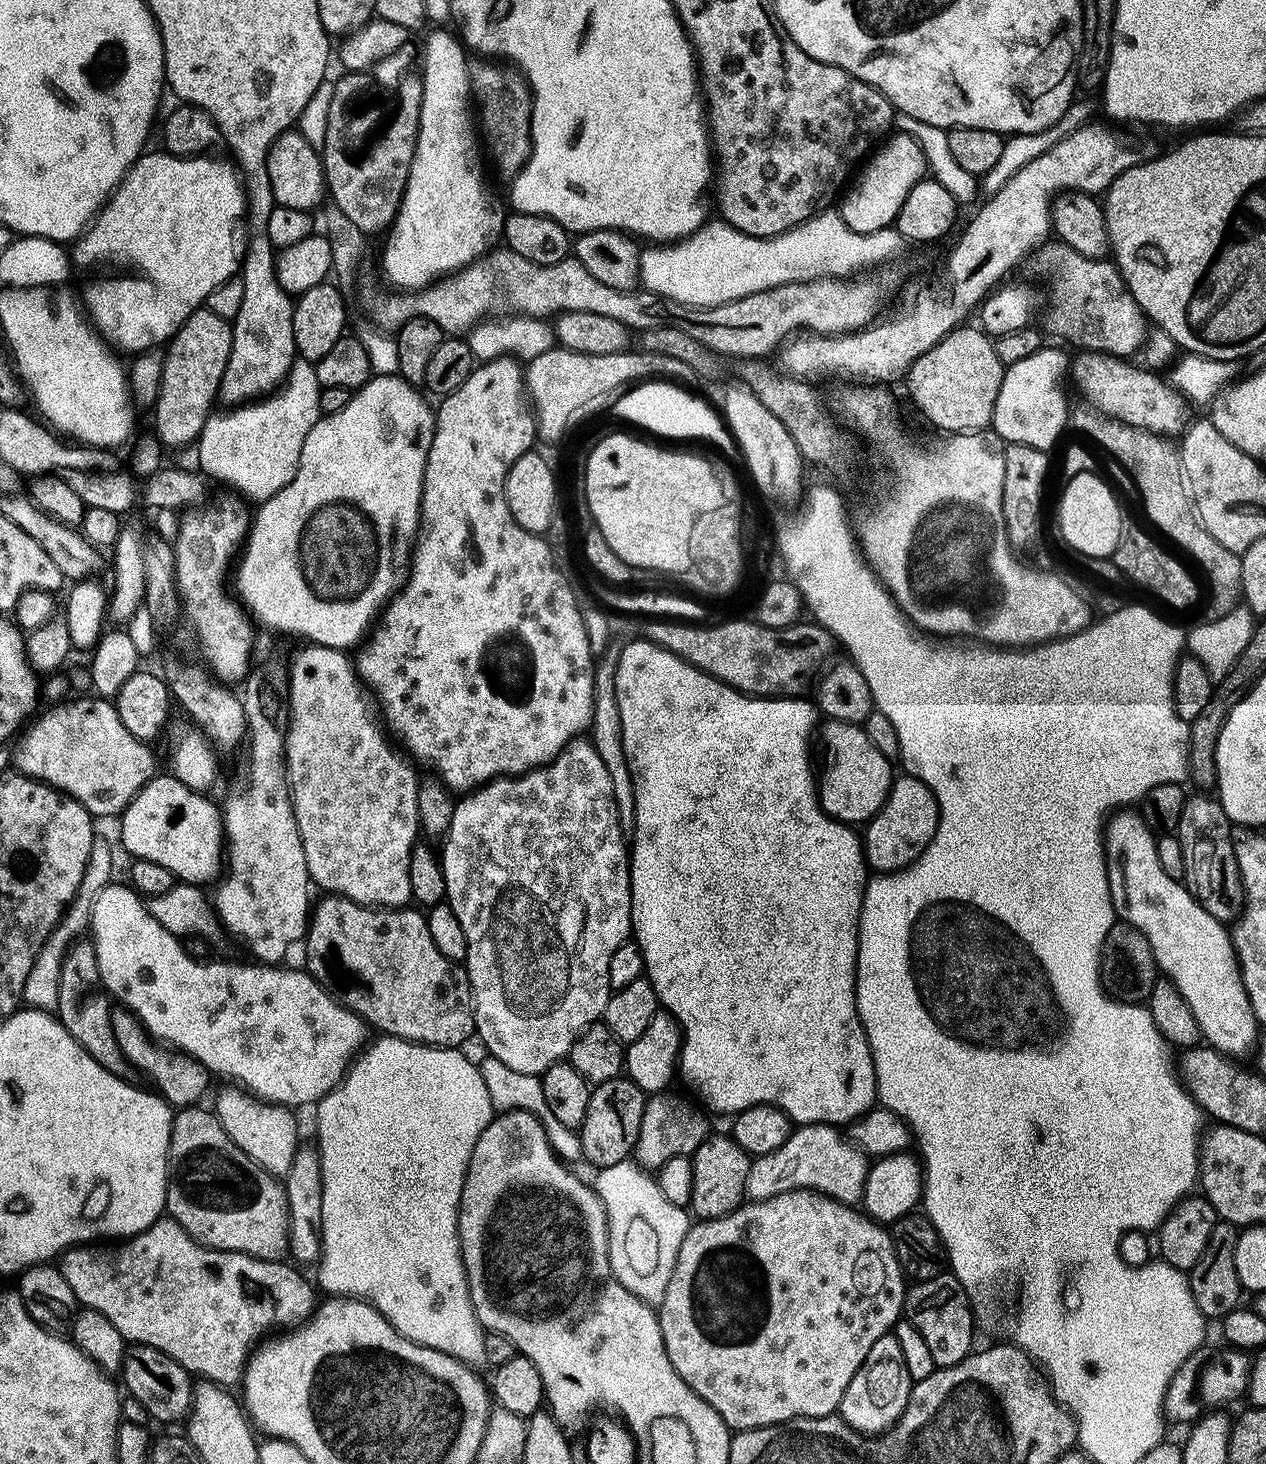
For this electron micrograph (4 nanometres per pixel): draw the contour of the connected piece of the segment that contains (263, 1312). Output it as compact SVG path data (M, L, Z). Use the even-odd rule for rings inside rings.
M171 1218L158 1219L136 1236L121 1239L119 1242L108 1242L103 1246L73 1246L59 1257L58 1267L62 1278L66 1278L70 1290L74 1290L77 1305L90 1310L98 1310L98 1314L106 1314L106 1318L110 1318L110 1322L114 1322L114 1326L118 1326L118 1334L122 1334L125 1341L154 1346L154 1350L162 1350L162 1354L170 1354L170 1358L174 1358L174 1362L182 1365L187 1372L221 1386L233 1386L232 1384L238 1383L243 1378L244 1367L248 1364L248 1355L251 1354L252 1347L267 1332L272 1332L275 1328L291 1330L297 1324L304 1323L315 1312L318 1303L317 1289L314 1284L314 1289L312 1289L311 1282L300 1273L303 1271L299 1267L278 1260L259 1260L241 1252L219 1252L213 1248L204 1248L197 1240L190 1238L190 1234L186 1234L186 1230L182 1230L182 1226L178 1226L178 1222Z

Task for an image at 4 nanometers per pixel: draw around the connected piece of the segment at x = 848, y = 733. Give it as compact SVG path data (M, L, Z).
M828 720L825 725L824 748L828 751L828 761L824 764L824 773L818 776L820 806L826 815L843 824L867 825L888 801L888 792L894 783L893 761L885 758L882 750L870 742L861 725L847 724L841 720Z

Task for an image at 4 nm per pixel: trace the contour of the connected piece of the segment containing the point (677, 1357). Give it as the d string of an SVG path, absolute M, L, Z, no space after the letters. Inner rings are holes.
M803 1188L769 1200L745 1202L717 1220L693 1223L686 1238L682 1238L674 1274L670 1274L670 1286L666 1286L662 1302L658 1305L658 1315L666 1354L674 1370L678 1370L683 1380L724 1419L729 1429L743 1430L787 1424L800 1416L833 1415L846 1394L846 1386L850 1386L854 1374L858 1374L858 1370L866 1362L866 1354L870 1354L874 1342L895 1329L904 1310L905 1295L906 1277L892 1248L889 1229L869 1218L863 1211L830 1206L828 1197L822 1193Z

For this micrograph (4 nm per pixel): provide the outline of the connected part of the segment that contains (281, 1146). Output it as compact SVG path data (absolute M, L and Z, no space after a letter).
M239 1086L224 1087L228 1088L221 1090L220 1097L214 1105L218 1122L222 1122L222 1130L226 1130L226 1134L230 1134L232 1141L271 1176L282 1178L286 1173L293 1171L295 1164L292 1163L296 1160L296 1120L292 1117L293 1109L282 1104L270 1104Z

